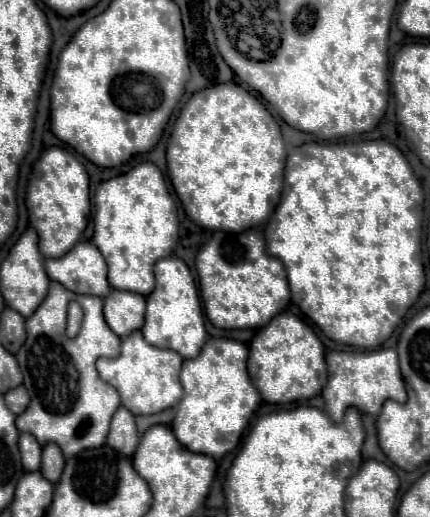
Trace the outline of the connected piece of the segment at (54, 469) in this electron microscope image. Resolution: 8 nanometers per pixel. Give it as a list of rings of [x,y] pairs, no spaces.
[[[55,443],[45,445],[43,447],[43,465],[41,465],[41,473],[45,475],[45,479],[49,479],[51,483],[57,483],[63,467],[65,467],[65,457],[61,455],[61,449]]]

